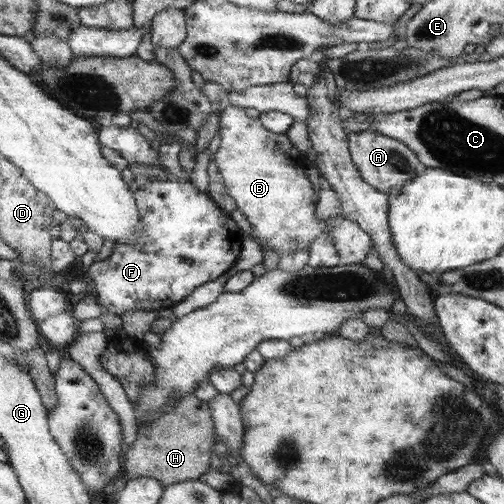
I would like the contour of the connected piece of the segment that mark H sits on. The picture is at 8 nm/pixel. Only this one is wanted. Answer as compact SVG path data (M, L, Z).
M189 393L173 410L145 423L145 428L138 430L138 440L122 456L123 476L125 480L155 478L165 487L188 480L199 480L211 469L209 460L213 456L215 435L217 436L216 424L209 403Z

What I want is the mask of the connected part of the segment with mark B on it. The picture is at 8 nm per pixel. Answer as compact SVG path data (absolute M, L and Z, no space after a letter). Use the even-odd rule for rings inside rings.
M237 105L225 106L222 112L221 142L218 150L211 154L213 160L222 175L226 190L234 199L238 210L248 219L252 227L252 238L262 247L265 257L283 258L288 254L297 252L300 248L308 248L319 238L319 235L328 230L334 238L335 246L338 248L342 262L345 265L362 264L367 258L367 254L374 248L375 241L373 237L365 232L356 221L346 219L343 216L330 219L320 219L317 216L317 203L315 196L318 196L315 190L315 184L307 178L305 168L297 166L289 160L289 154L277 152L271 148L267 142L289 142L286 134L277 134L271 132L261 122L260 118L251 118L247 112Z

